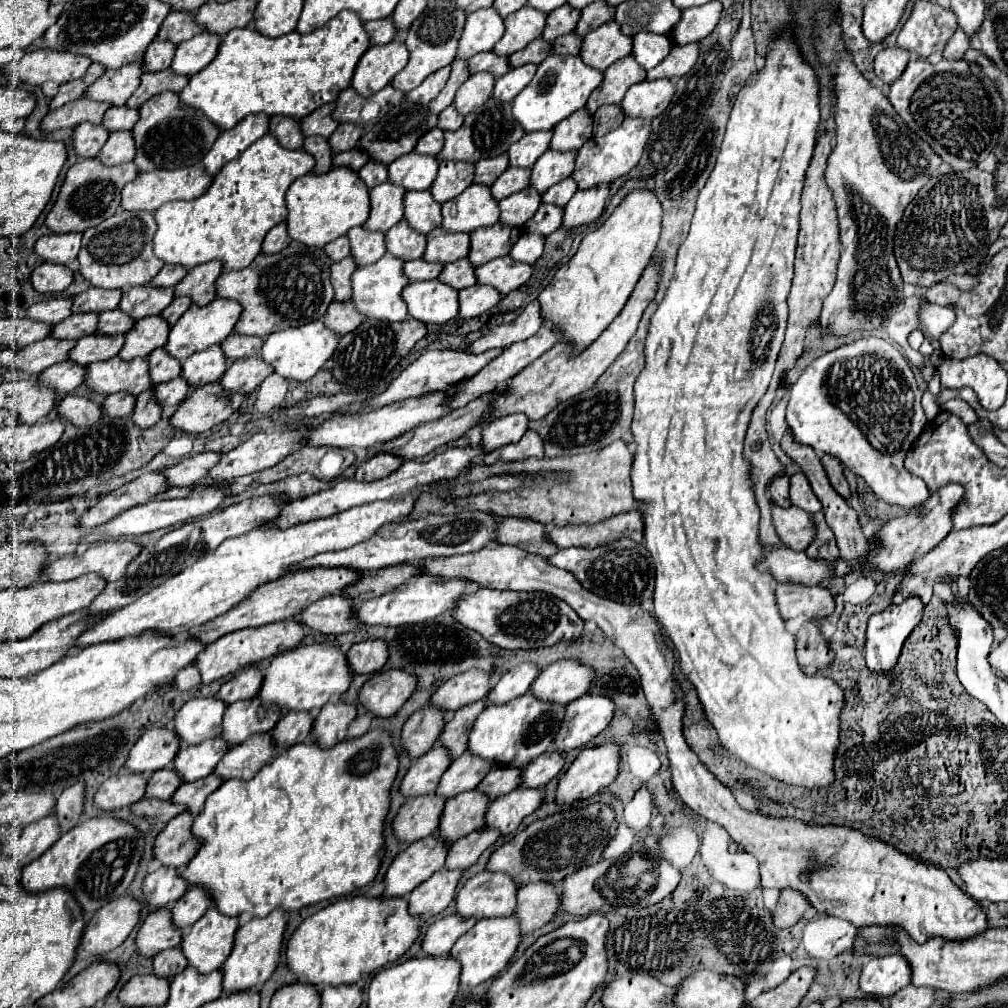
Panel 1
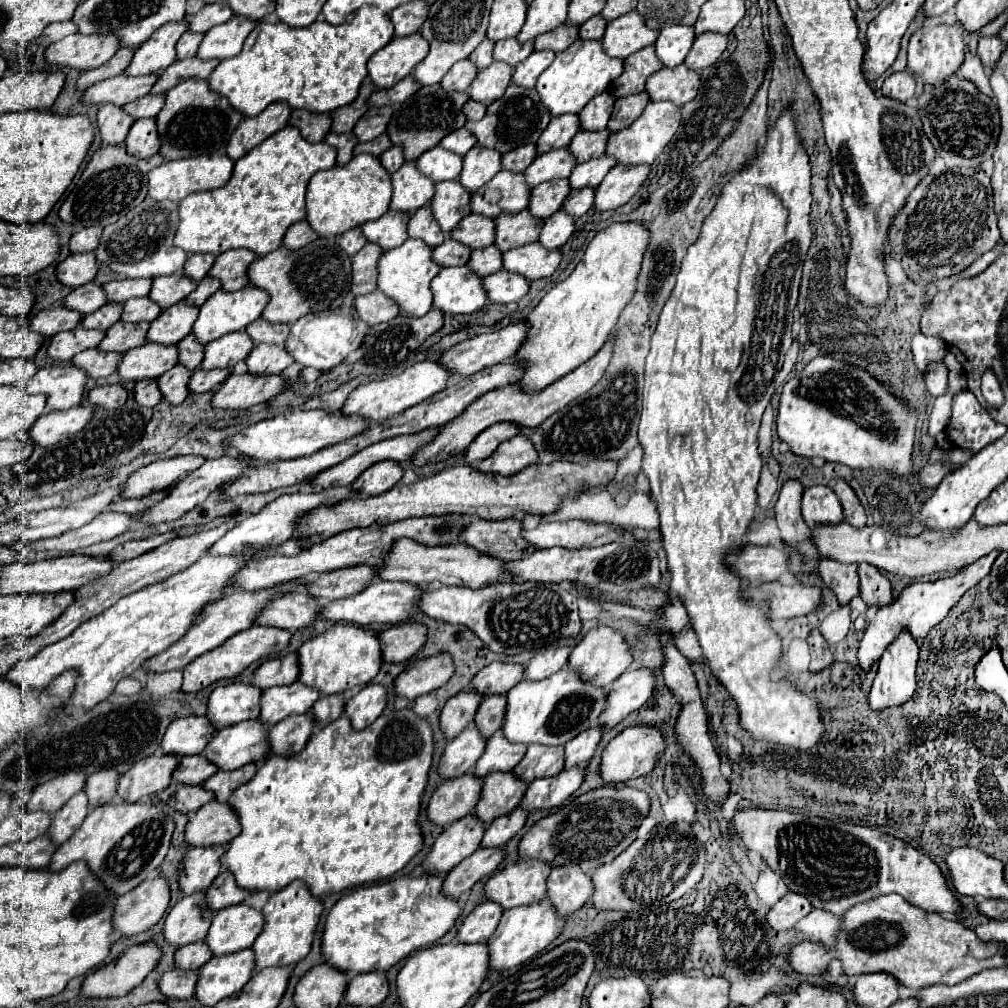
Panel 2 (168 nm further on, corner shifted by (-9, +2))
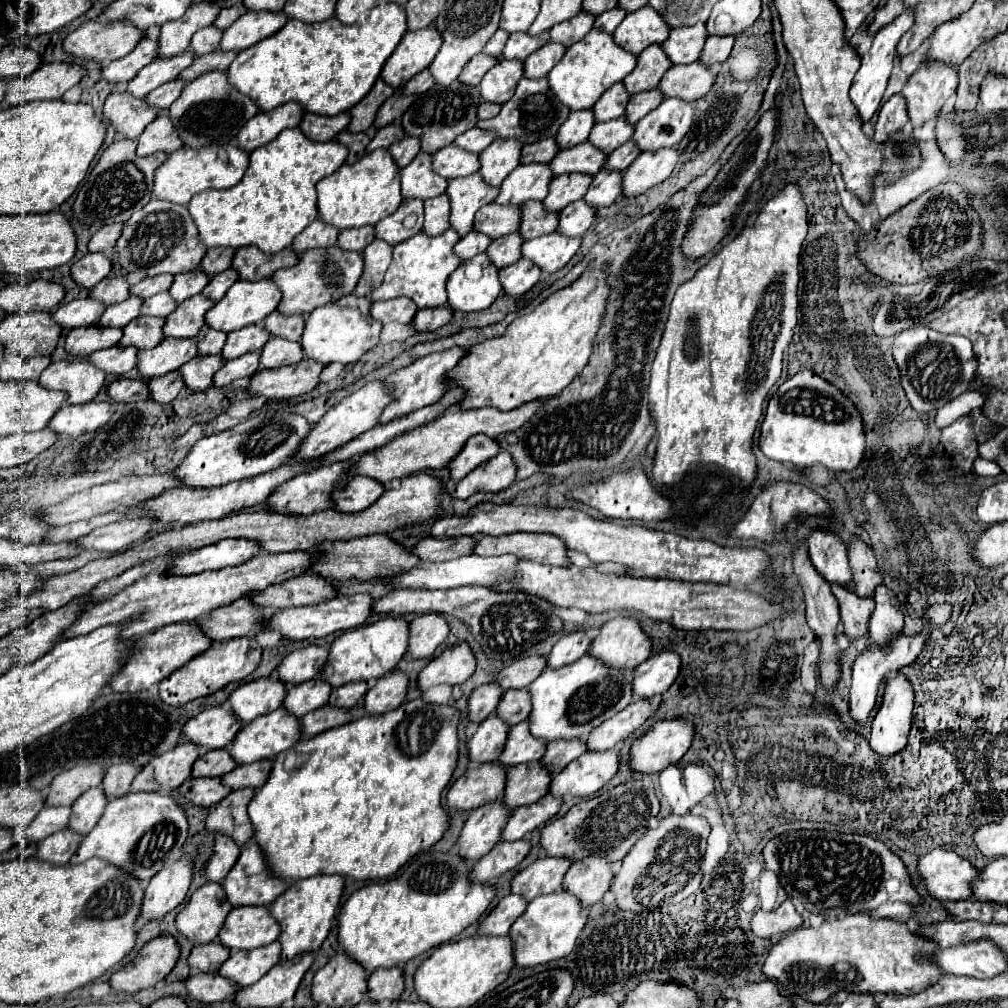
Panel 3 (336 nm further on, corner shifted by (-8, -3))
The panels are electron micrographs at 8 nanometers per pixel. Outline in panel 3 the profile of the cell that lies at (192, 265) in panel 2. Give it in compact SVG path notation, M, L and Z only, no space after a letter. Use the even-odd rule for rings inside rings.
M207 249L205 257L201 261L201 269L207 275L217 275L231 267L233 253L235 253L235 249Z

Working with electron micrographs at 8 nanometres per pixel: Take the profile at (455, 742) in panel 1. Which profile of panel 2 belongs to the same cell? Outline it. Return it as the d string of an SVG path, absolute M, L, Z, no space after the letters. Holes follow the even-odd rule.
M500 694L486 696L476 712L474 724L478 726L484 738L490 738L496 730L502 728L504 714L506 714L506 696L500 696Z

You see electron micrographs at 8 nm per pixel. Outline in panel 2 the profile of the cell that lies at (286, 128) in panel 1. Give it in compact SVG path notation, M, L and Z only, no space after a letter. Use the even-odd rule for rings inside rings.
M292 110L290 124L302 132L308 142L322 142L330 132L332 116L330 114L314 114L308 110Z

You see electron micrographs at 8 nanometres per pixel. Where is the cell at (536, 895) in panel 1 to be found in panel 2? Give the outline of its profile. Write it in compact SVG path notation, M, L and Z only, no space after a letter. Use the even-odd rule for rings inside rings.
M576 864L558 866L548 878L548 898L562 916L570 916L582 908L594 894L594 884Z

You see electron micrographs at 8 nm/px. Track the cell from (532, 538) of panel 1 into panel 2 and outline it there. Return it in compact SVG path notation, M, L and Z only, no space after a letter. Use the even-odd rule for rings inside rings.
M516 518L474 520L460 532L460 540L480 554L496 556L500 560L516 560L516 556L536 550L520 540L520 532L522 524Z

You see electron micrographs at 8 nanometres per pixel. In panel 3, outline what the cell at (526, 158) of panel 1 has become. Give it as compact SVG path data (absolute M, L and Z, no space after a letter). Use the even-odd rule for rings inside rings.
M591 111L569 113L567 121L563 121L563 125L559 127L559 133L555 137L559 149L583 143L589 137L589 131L593 129L593 125L595 125L595 119L593 119Z

